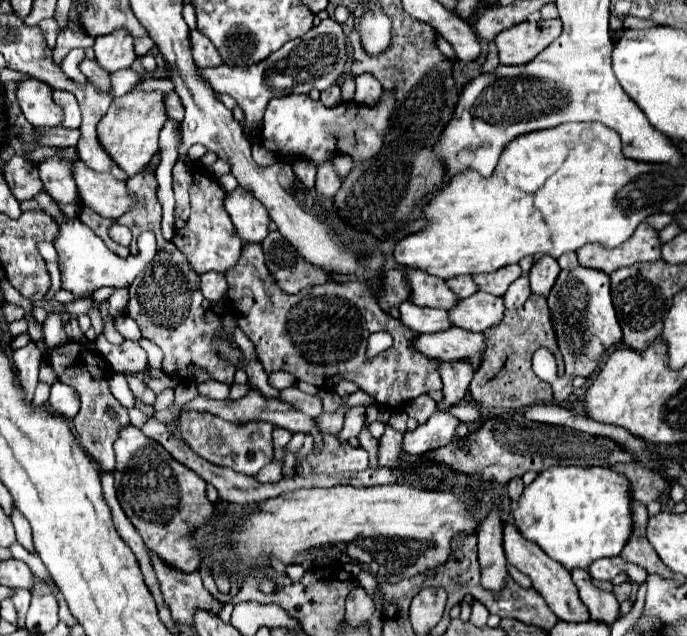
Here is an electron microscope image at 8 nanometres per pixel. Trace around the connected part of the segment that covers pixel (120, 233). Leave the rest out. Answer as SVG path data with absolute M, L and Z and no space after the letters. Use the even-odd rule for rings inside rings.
M113 223L109 227L109 237L119 243L119 245L129 245L131 243L131 233L129 233L129 227L125 225L119 225L119 223Z

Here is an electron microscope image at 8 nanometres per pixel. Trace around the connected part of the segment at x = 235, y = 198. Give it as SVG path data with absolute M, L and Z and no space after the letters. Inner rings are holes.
M237 187L225 199L225 209L235 225L237 235L245 243L261 243L269 233L267 209L243 187Z

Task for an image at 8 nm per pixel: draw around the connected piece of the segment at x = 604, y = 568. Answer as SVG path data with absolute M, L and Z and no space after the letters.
M607 557L607 559L597 559L591 567L589 567L589 573L593 579L597 581L613 581L613 577L617 577L623 569L623 561L621 557Z

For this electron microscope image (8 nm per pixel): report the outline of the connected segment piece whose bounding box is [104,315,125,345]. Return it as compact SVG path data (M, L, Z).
M109 315L109 317L106 317L104 319L105 322L105 328L104 328L104 333L106 339L114 345L121 345L123 341L125 340L124 337L115 330L114 327L114 318Z

